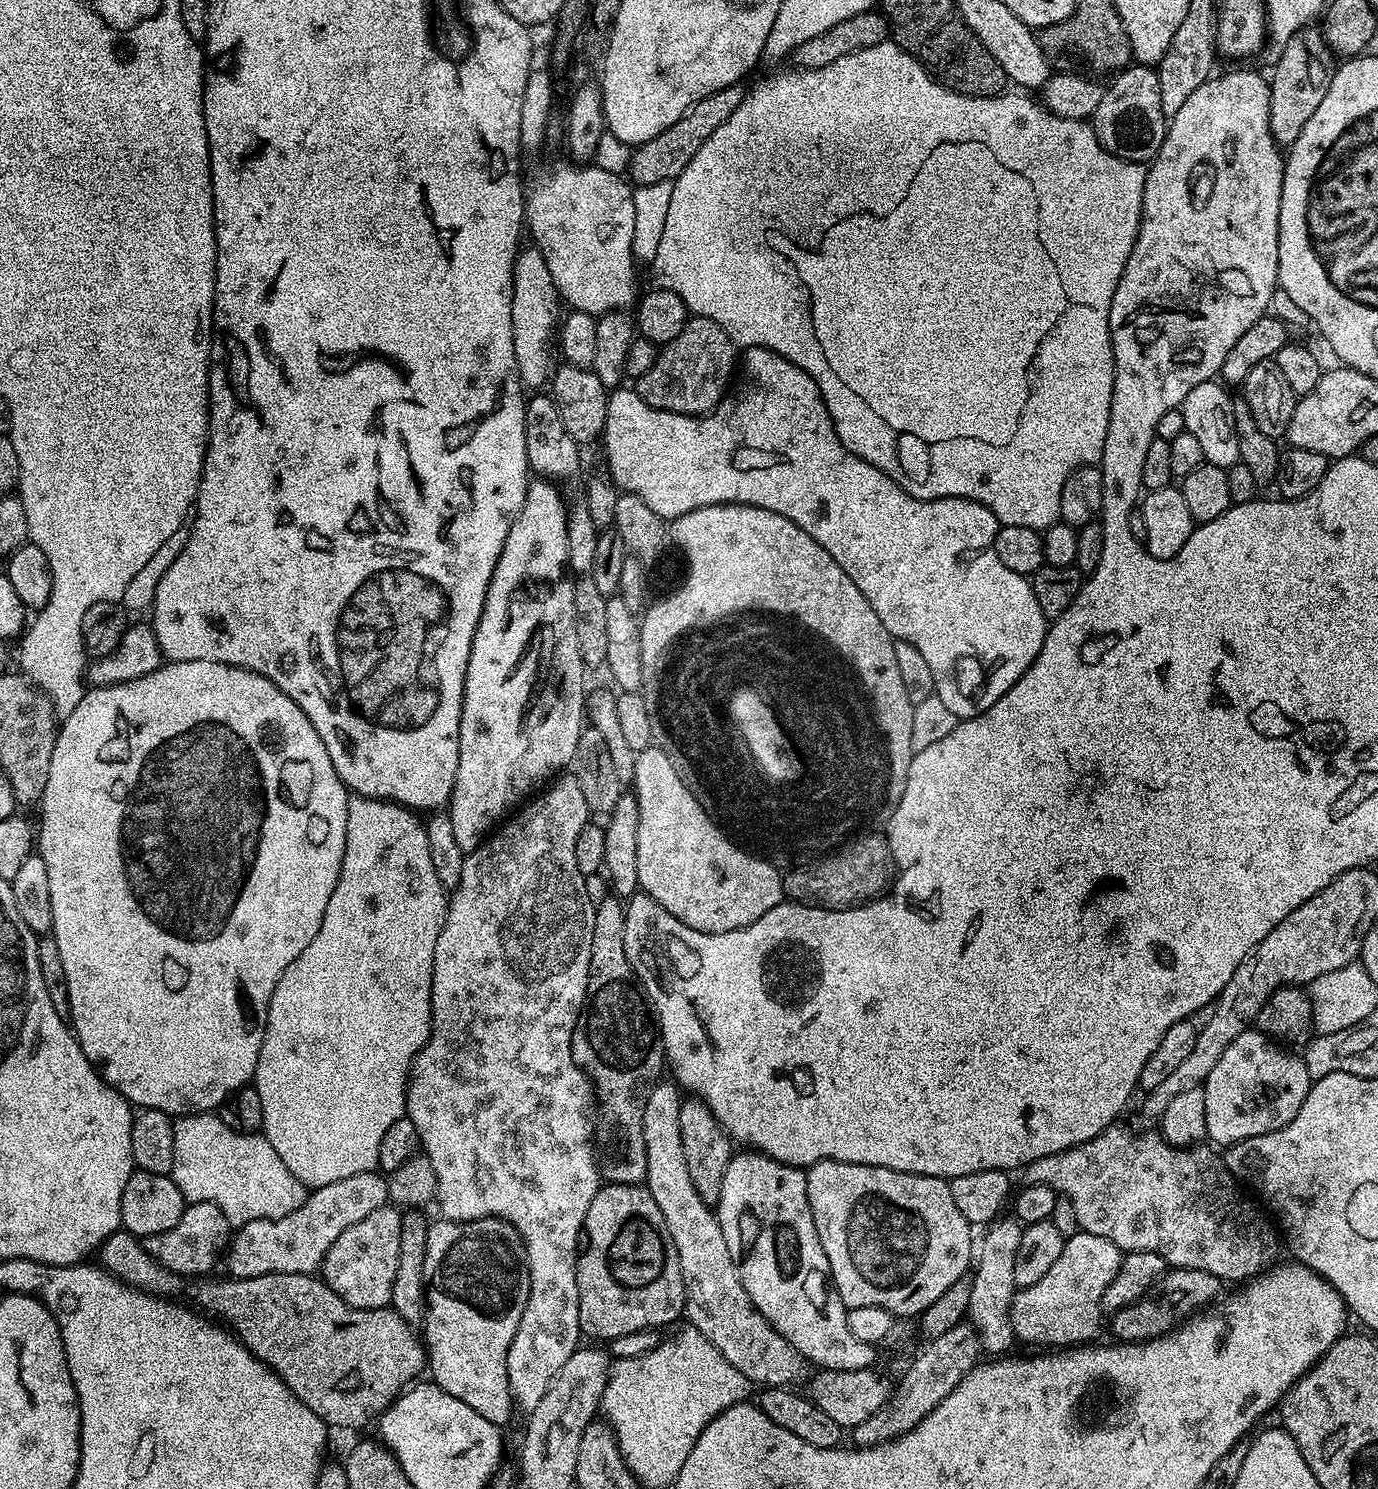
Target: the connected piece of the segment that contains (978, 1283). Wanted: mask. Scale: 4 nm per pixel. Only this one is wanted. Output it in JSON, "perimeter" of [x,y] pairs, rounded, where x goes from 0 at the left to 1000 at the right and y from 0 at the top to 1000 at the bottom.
{"perimeter":[[[724,818],[713,825],[714,831],[710,833],[710,846],[705,855],[705,866],[702,886],[710,897],[713,907],[717,909],[731,909],[735,907],[737,897],[733,888],[734,871],[739,866],[736,861],[736,845],[739,834],[742,834],[744,823],[737,818]]]}

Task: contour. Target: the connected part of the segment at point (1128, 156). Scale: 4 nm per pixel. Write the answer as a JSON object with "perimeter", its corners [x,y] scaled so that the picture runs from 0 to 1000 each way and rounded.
{"perimeter":[[[822,42],[809,49],[810,54],[802,58],[800,69],[791,79],[797,95],[806,103],[824,110],[832,111],[840,103],[848,87],[848,81],[843,77],[843,60],[840,58],[838,45]]]}

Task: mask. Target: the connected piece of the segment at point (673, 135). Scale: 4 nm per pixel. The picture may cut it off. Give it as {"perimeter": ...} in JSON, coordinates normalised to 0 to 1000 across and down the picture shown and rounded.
{"perimeter":[[[535,55],[527,58],[527,60],[521,60],[521,63],[515,63],[515,66],[509,66],[509,69],[500,72],[496,79],[488,81],[485,86],[480,87],[478,93],[472,93],[468,97],[464,97],[459,101],[462,103],[456,110],[456,114],[459,115],[458,120],[462,124],[490,122],[491,119],[495,117],[495,114],[498,114],[501,106],[504,106],[509,95],[512,95],[512,93],[515,93],[515,90],[518,90],[518,87],[521,87],[521,85],[524,85],[524,82],[527,82],[527,79],[530,79],[533,74],[536,74],[541,61],[541,57]]]}

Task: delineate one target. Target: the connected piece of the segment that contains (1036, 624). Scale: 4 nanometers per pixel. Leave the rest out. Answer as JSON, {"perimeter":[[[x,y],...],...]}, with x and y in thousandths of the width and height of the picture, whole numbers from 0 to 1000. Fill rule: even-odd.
{"perimeter":[[[541,234],[538,236],[538,246],[536,250],[536,255],[536,253],[537,264],[523,269],[522,272],[518,276],[513,277],[512,279],[499,279],[478,275],[466,270],[464,265],[456,259],[442,263],[437,299],[438,298],[438,306],[441,308],[440,317],[444,320],[444,323],[449,330],[466,334],[466,337],[469,337],[469,340],[472,340],[472,343],[475,343],[475,345],[478,345],[483,351],[491,349],[495,345],[501,345],[501,343],[519,338],[541,338],[546,342],[559,343],[562,345],[567,345],[567,348],[573,348],[576,353],[585,356],[585,359],[588,359],[588,361],[591,361],[591,364],[594,364],[594,367],[597,367],[597,369],[599,369],[599,372],[602,372],[602,375],[605,375],[605,377],[611,380],[612,386],[615,391],[626,396],[628,404],[634,407],[634,414],[640,415],[642,424],[650,430],[660,431],[660,434],[664,434],[669,439],[669,442],[672,442],[672,445],[678,452],[679,467],[684,469],[684,471],[687,471],[689,477],[692,477],[694,482],[709,481],[718,474],[721,474],[721,471],[724,471],[724,469],[727,469],[727,466],[730,466],[730,463],[733,463],[733,461],[736,461],[736,458],[739,458],[739,455],[745,453],[750,442],[753,442],[758,433],[758,426],[761,420],[761,417],[756,412],[756,407],[753,407],[753,402],[750,402],[748,389],[736,385],[736,383],[724,377],[721,361],[727,353],[722,345],[716,340],[707,337],[703,333],[701,334],[684,333],[680,336],[663,334],[642,317],[631,313],[631,310],[617,305],[608,294],[594,259],[588,251],[585,251],[585,248],[576,246],[576,243],[555,234]]]}

